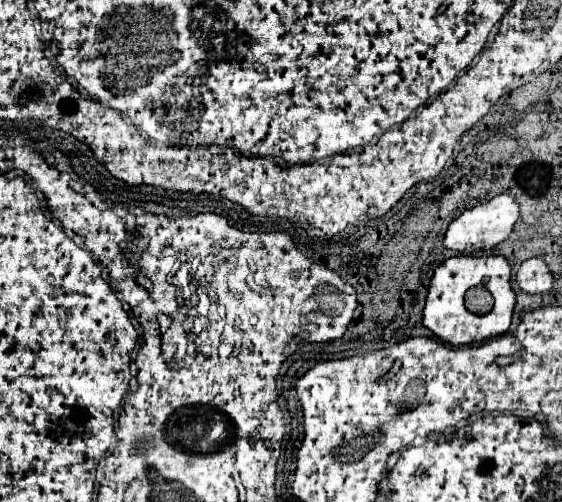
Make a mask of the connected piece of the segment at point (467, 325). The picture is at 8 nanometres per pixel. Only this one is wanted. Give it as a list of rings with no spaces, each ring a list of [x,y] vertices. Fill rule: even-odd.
[[[456,256],[444,260],[432,274],[422,324],[432,330],[442,342],[452,346],[464,346],[482,342],[504,334],[510,328],[514,310],[514,292],[510,288],[510,264],[504,256]],[[472,286],[484,286],[494,298],[492,314],[476,316],[464,308],[464,290]]]

